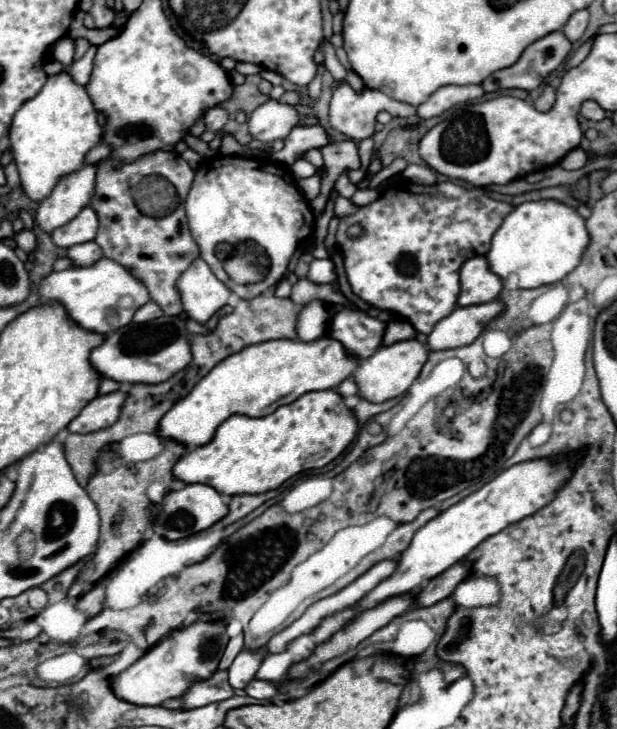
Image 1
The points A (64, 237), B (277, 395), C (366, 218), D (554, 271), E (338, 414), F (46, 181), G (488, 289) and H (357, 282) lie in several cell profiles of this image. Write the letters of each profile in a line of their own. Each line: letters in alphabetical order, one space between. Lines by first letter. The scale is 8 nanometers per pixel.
A
B
C H
D
E
F
G

